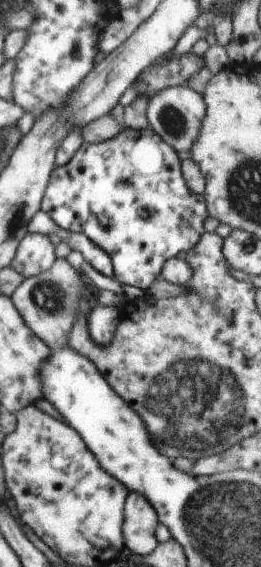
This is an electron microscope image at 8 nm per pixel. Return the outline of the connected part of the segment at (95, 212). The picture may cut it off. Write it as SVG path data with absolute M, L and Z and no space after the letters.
M124 127L109 140L82 142L67 164L54 167L41 209L59 228L84 234L104 250L111 259L115 281L146 292L166 260L193 248L202 236L203 220L207 216L205 201L202 194L192 193L183 179L177 154L158 133L152 129Z

